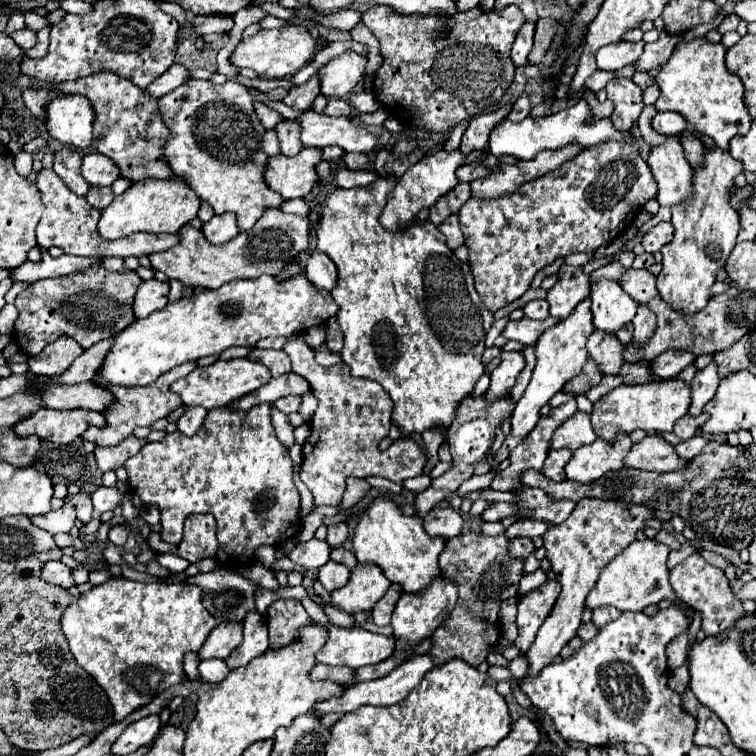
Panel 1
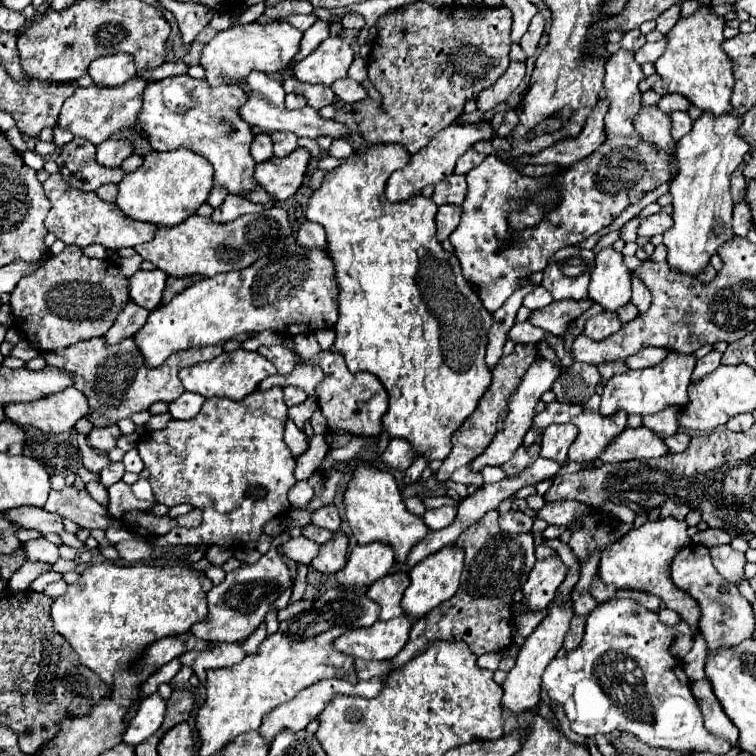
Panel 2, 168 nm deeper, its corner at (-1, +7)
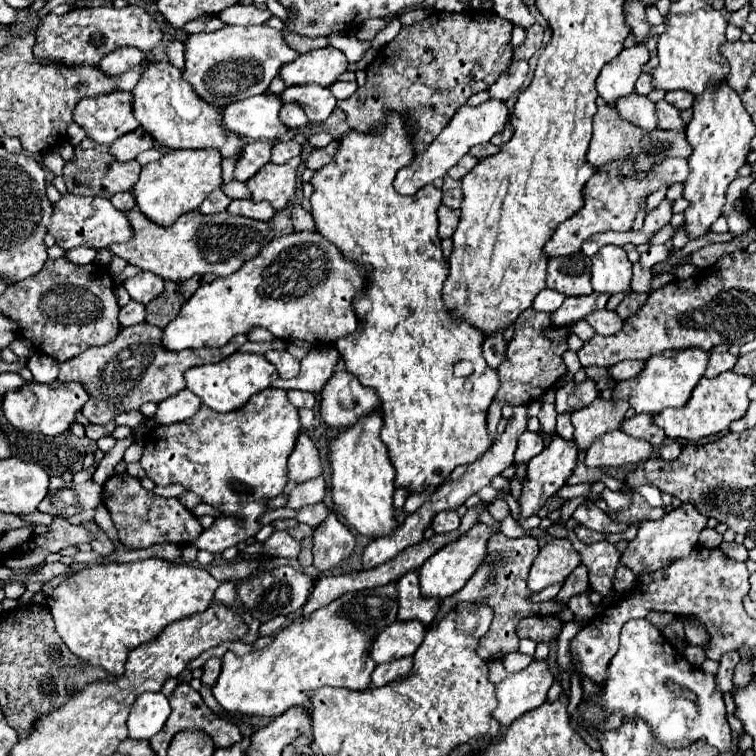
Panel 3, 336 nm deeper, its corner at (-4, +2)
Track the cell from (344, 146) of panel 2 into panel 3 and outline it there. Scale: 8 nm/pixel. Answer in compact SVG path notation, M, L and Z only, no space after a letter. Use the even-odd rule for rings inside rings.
M331 141L331 143L329 143L327 147L323 147L323 149L313 149L311 155L309 155L309 159L307 159L307 167L313 169L313 171L321 169L325 163L329 163L329 161L333 159L335 151L337 151L337 141Z

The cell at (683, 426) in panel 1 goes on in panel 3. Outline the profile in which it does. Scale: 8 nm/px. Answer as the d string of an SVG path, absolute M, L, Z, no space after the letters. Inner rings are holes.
M643 413L643 415L635 415L631 419L623 419L621 431L635 437L635 439L645 439L653 447L657 447L657 445L661 445L665 441L665 435L663 435L663 429L659 429L659 427L655 427L651 423L651 417L653 415Z

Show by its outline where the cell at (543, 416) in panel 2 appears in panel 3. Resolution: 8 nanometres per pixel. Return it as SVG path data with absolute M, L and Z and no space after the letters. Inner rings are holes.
M563 413L563 415L557 415L557 433L571 441L573 439L573 425L571 425L571 415L569 413Z

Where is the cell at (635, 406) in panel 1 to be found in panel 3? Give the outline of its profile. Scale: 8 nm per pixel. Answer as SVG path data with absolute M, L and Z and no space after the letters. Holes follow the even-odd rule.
M689 347L689 349L671 349L671 351L661 351L657 355L651 355L645 361L645 367L639 371L629 381L619 381L613 389L613 401L617 399L627 399L629 405L635 409L635 413L659 413L667 407L683 407L695 385L705 373L709 361L709 353L701 351L699 347Z

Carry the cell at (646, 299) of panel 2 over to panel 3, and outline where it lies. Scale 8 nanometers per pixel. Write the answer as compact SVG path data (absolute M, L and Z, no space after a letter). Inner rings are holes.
M635 263L635 265L633 265L633 279L631 279L631 289L633 289L635 293L649 293L651 279L653 279L653 273L651 273L651 269L643 267L641 263Z

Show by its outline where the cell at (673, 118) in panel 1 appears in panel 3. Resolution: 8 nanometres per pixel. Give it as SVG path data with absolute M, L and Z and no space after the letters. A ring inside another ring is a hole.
M667 91L665 99L681 111L681 109L689 109L693 105L695 95L691 95L689 91Z

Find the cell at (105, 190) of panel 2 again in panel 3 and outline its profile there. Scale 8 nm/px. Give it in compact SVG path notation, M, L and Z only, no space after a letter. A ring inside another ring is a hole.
M125 191L125 193L117 193L111 197L111 203L119 209L119 211L127 211L127 209L133 209L135 207L135 197L131 191Z

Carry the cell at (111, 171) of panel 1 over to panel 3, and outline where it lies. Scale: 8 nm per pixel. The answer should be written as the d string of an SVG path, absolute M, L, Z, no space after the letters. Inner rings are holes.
M143 127L123 135L119 141L115 141L111 145L111 155L115 155L115 159L119 161L133 161L141 151L151 149L155 145L155 139L151 137L151 133L147 133Z

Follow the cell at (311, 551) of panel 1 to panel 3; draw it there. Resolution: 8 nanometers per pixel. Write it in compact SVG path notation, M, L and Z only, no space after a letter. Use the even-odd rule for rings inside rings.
M275 531L269 539L263 541L263 555L277 555L277 557L297 557L299 555L299 541L291 539L287 531Z

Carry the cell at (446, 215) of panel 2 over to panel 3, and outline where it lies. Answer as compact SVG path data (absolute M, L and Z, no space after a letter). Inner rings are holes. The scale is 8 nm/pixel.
M441 205L439 207L439 237L441 239L451 237L459 225L459 219L461 219L459 209L451 209L451 207Z

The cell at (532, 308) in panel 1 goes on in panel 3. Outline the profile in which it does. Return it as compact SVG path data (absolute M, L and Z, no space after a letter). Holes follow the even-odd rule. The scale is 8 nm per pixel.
M543 289L533 301L533 309L545 311L545 313L553 313L553 311L557 311L561 307L563 301L565 301L563 293L553 291L553 289Z

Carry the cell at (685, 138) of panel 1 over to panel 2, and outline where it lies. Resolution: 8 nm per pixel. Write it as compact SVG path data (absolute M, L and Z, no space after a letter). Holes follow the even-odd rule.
M684 112L684 114L672 114L672 138L674 140L680 140L688 134L688 130L692 130L692 120L690 116Z

